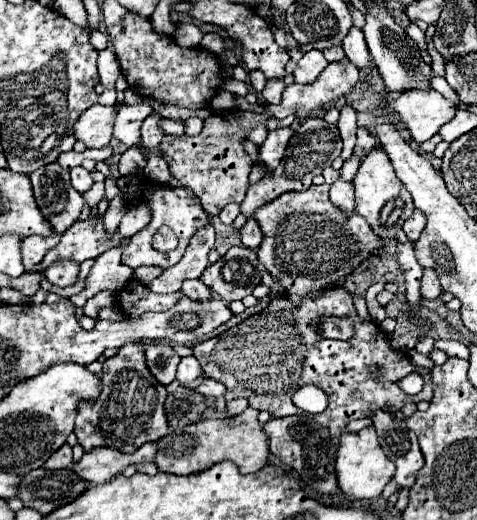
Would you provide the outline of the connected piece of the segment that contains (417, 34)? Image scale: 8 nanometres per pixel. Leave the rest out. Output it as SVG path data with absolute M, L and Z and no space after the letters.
M409 22L407 26L405 26L405 30L407 30L407 34L409 34L409 38L413 38L417 44L419 44L419 48L421 48L421 56L423 56L423 60L425 62L431 62L431 58L429 58L429 54L425 54L425 42L423 42L423 38L425 38L425 32L417 26L417 24L413 24L413 22Z

